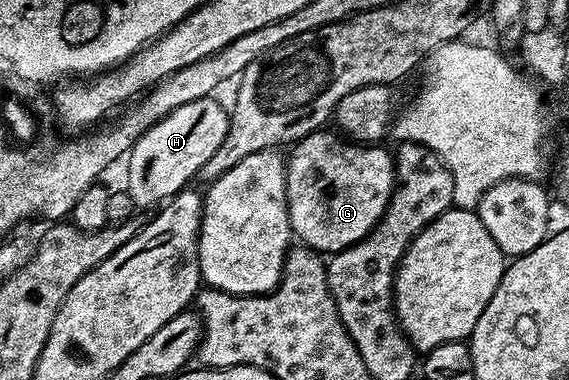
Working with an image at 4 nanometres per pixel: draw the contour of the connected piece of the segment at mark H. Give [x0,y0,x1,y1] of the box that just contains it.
[125,97,229,207]

